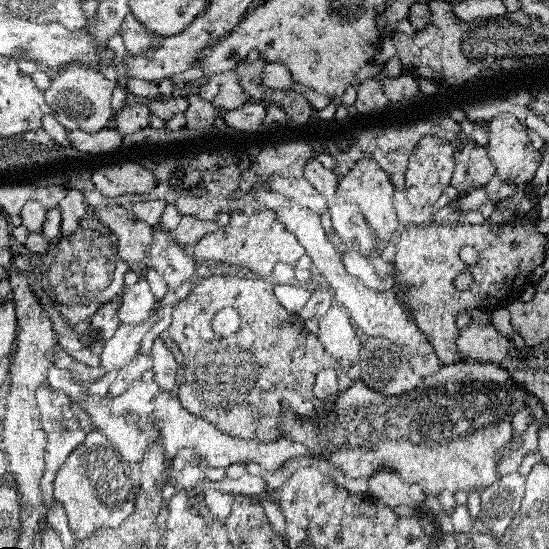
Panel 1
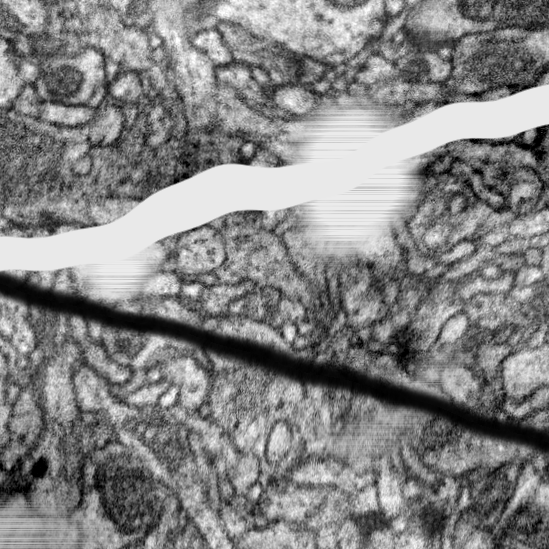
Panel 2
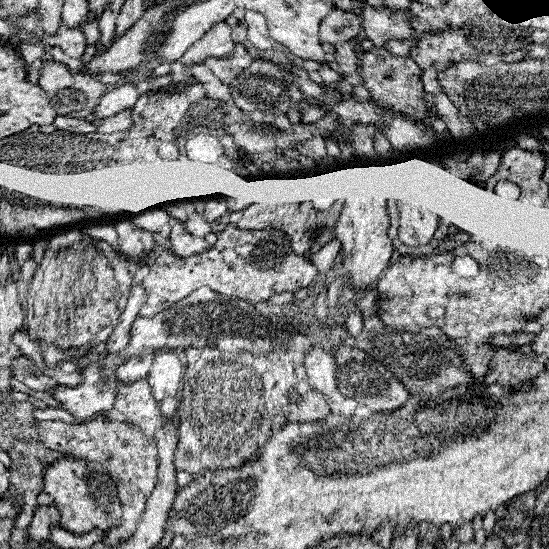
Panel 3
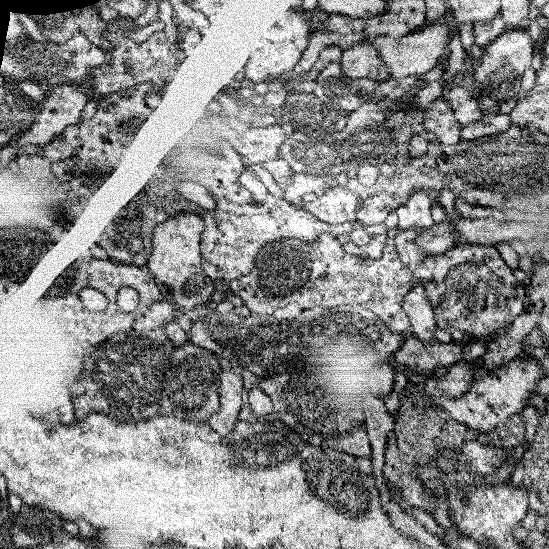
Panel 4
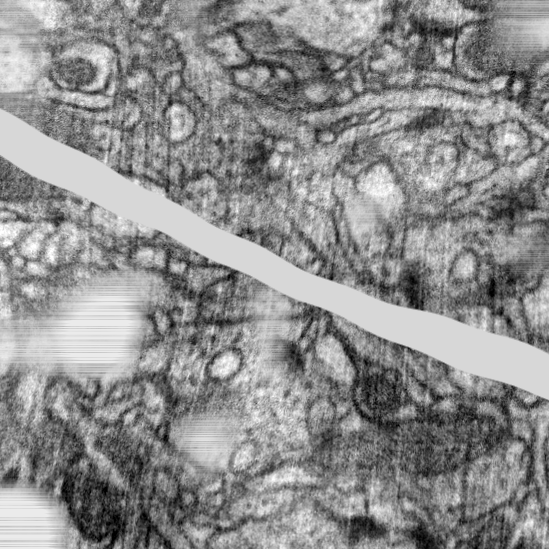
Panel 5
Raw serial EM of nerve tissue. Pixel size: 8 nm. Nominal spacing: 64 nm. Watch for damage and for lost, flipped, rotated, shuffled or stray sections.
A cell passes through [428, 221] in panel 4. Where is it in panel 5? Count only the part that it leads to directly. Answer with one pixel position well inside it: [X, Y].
[148, 257]

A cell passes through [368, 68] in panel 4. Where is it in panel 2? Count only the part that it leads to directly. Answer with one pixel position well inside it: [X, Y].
[211, 43]

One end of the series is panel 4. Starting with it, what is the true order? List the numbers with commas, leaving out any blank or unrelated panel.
4, 3, 1, 5, 2

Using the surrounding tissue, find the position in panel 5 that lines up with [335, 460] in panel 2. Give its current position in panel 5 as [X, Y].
[315, 463]

